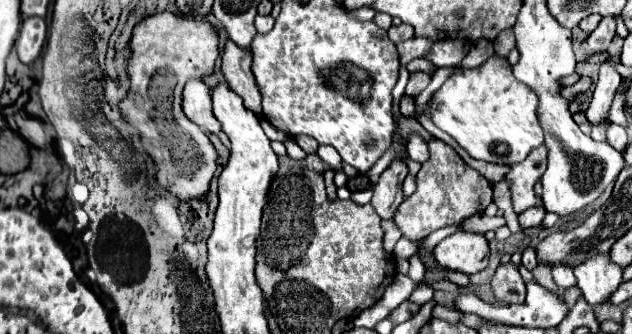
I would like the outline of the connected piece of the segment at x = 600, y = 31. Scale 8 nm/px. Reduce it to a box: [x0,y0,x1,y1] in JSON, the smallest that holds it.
[581,16,615,54]

